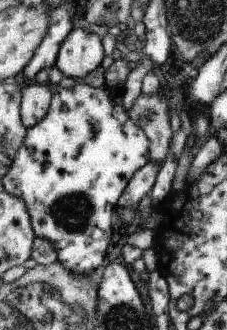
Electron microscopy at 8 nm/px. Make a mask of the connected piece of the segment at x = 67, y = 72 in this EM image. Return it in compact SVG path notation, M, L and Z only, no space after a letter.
M77 28L61 45L56 68L67 78L83 80L87 74L99 68L103 58L103 38L91 30Z

